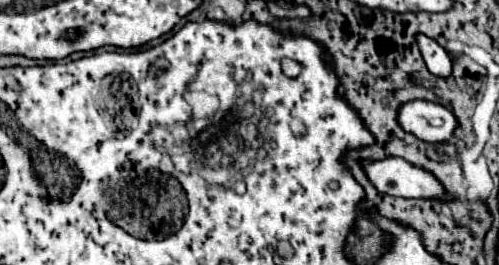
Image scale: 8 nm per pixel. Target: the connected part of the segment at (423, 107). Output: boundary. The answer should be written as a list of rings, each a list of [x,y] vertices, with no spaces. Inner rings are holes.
[[[412,100],[400,104],[396,110],[396,122],[404,132],[414,134],[424,142],[448,142],[458,126],[454,114],[428,100]]]

